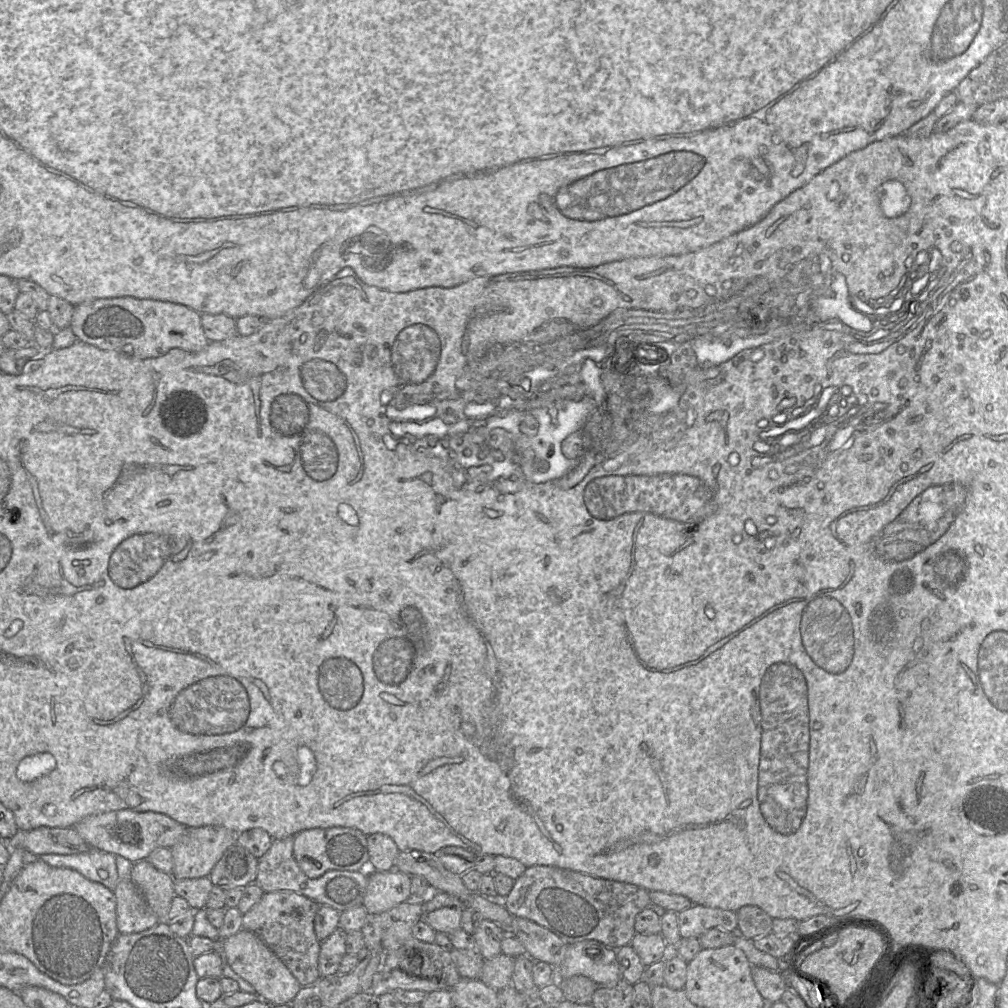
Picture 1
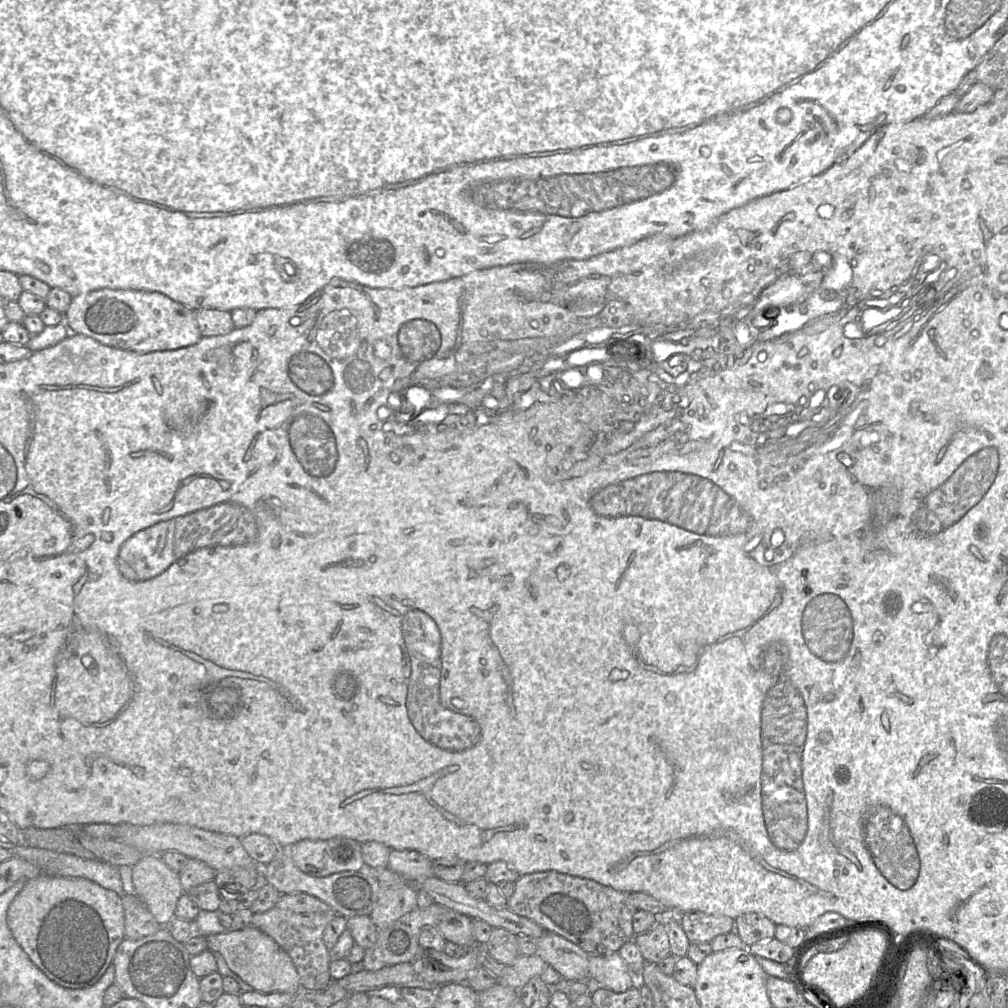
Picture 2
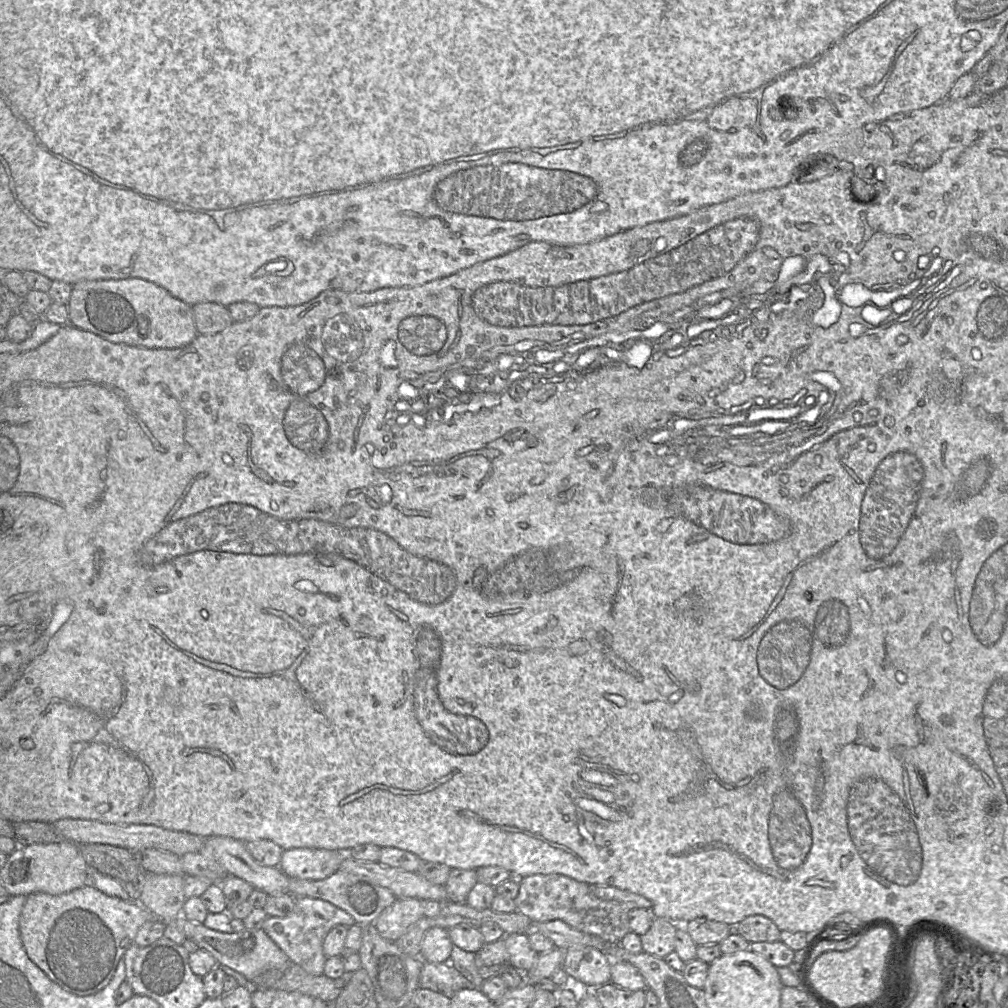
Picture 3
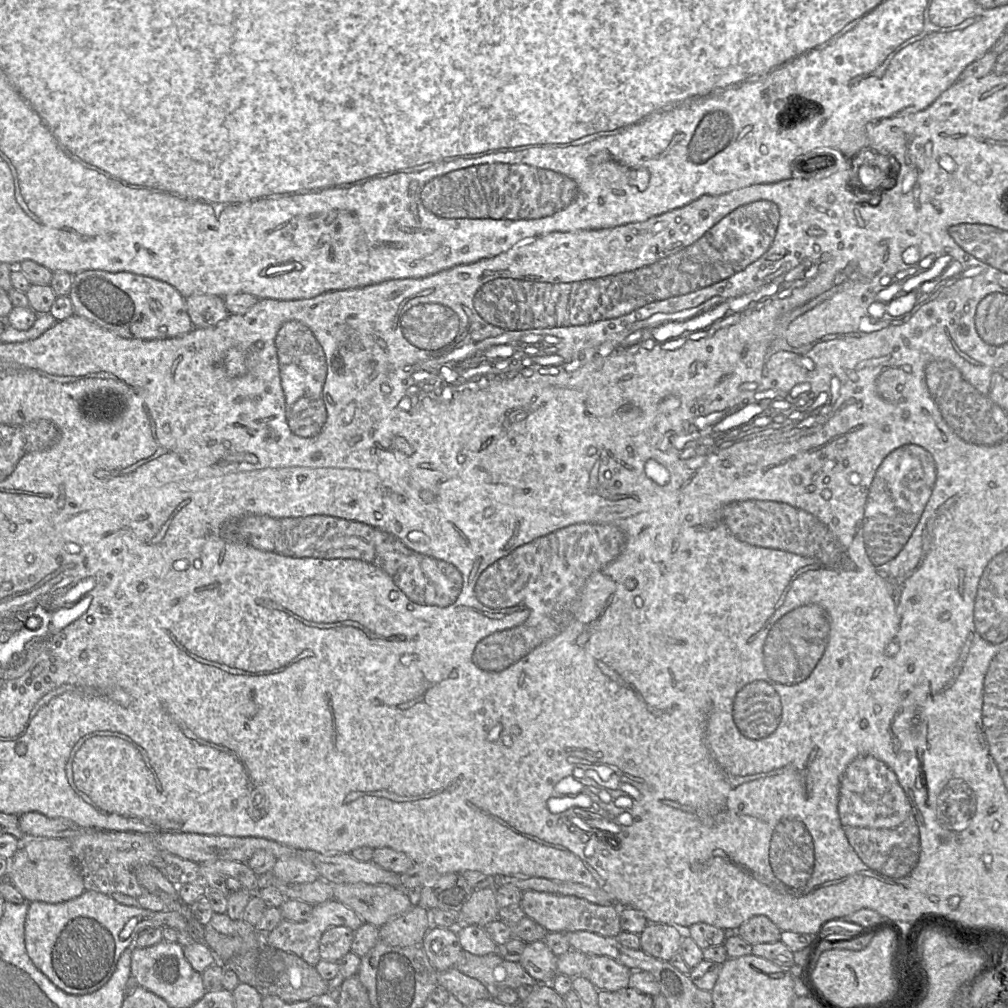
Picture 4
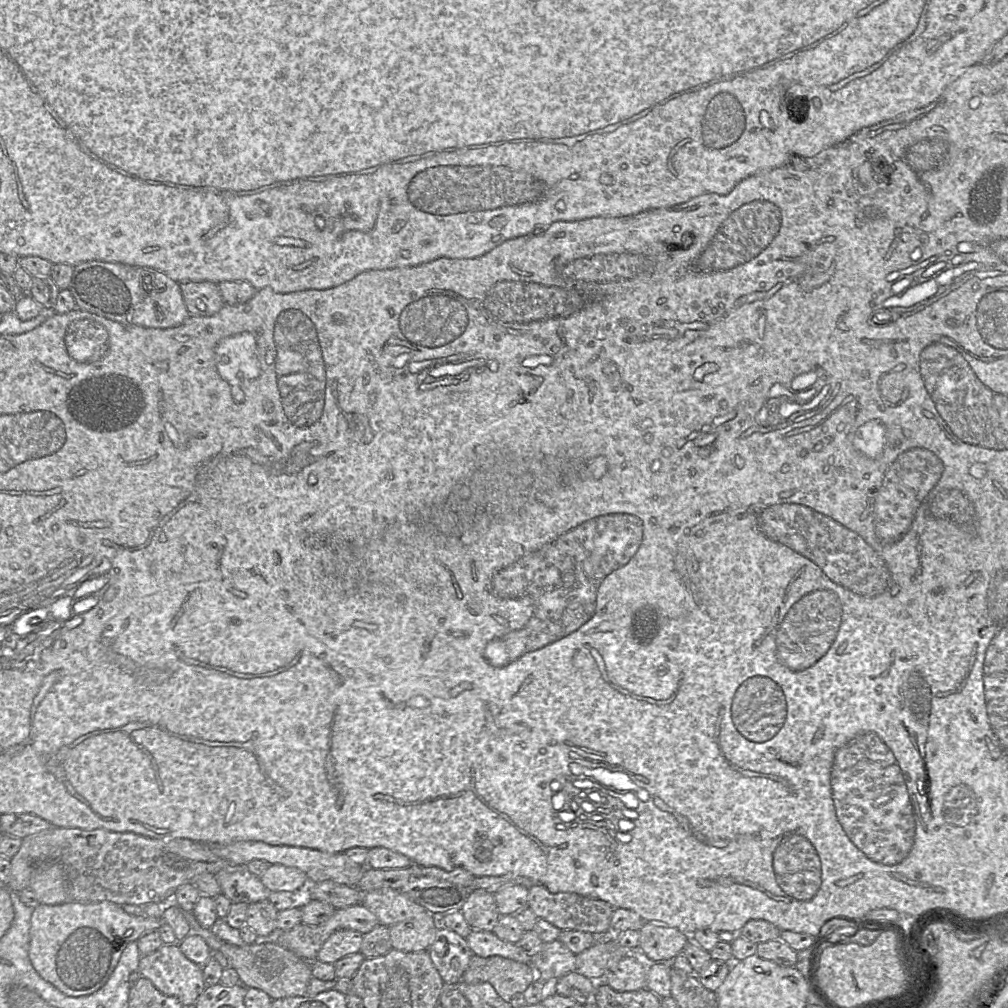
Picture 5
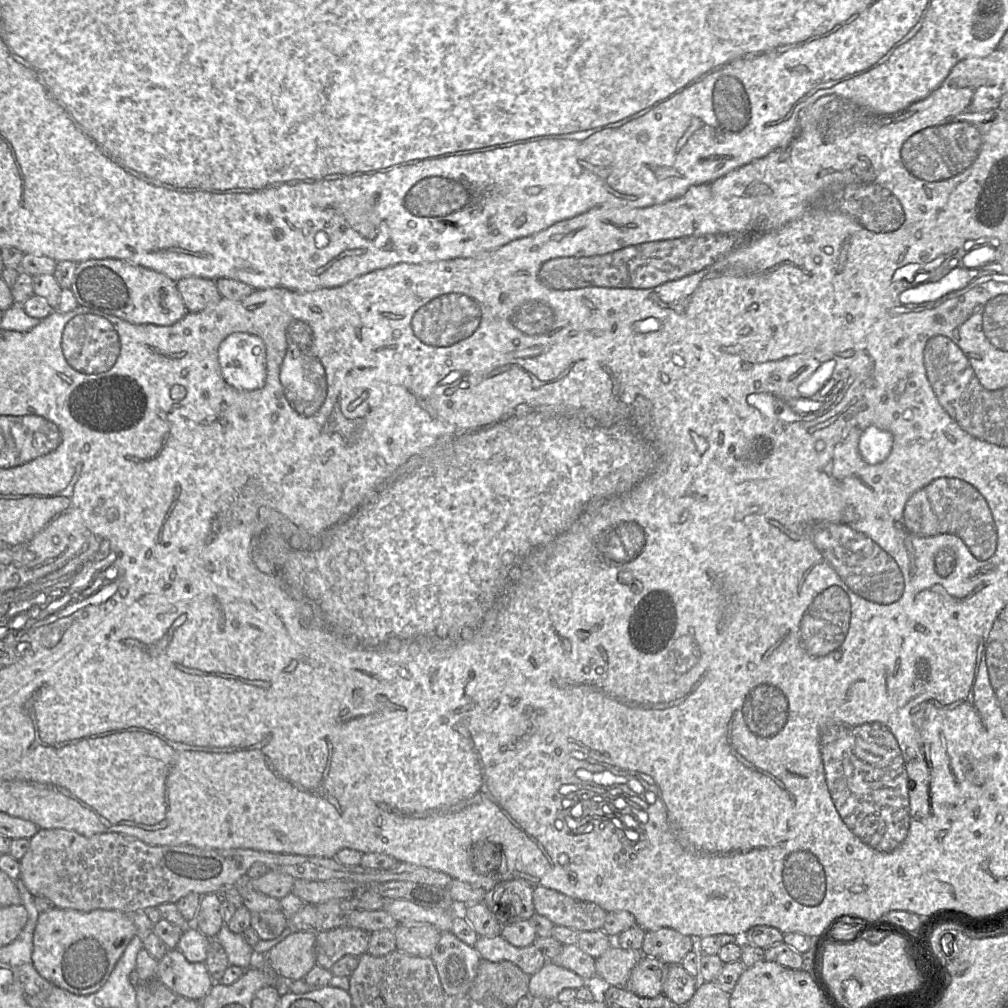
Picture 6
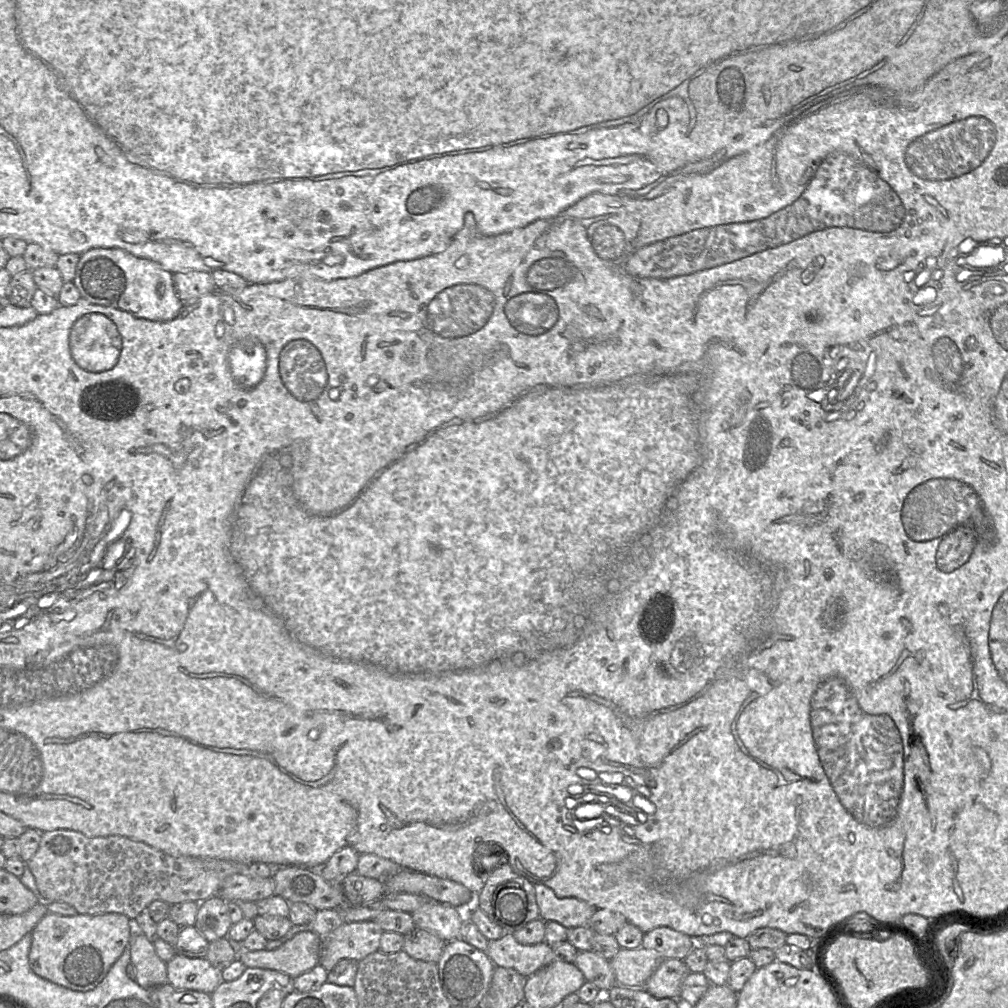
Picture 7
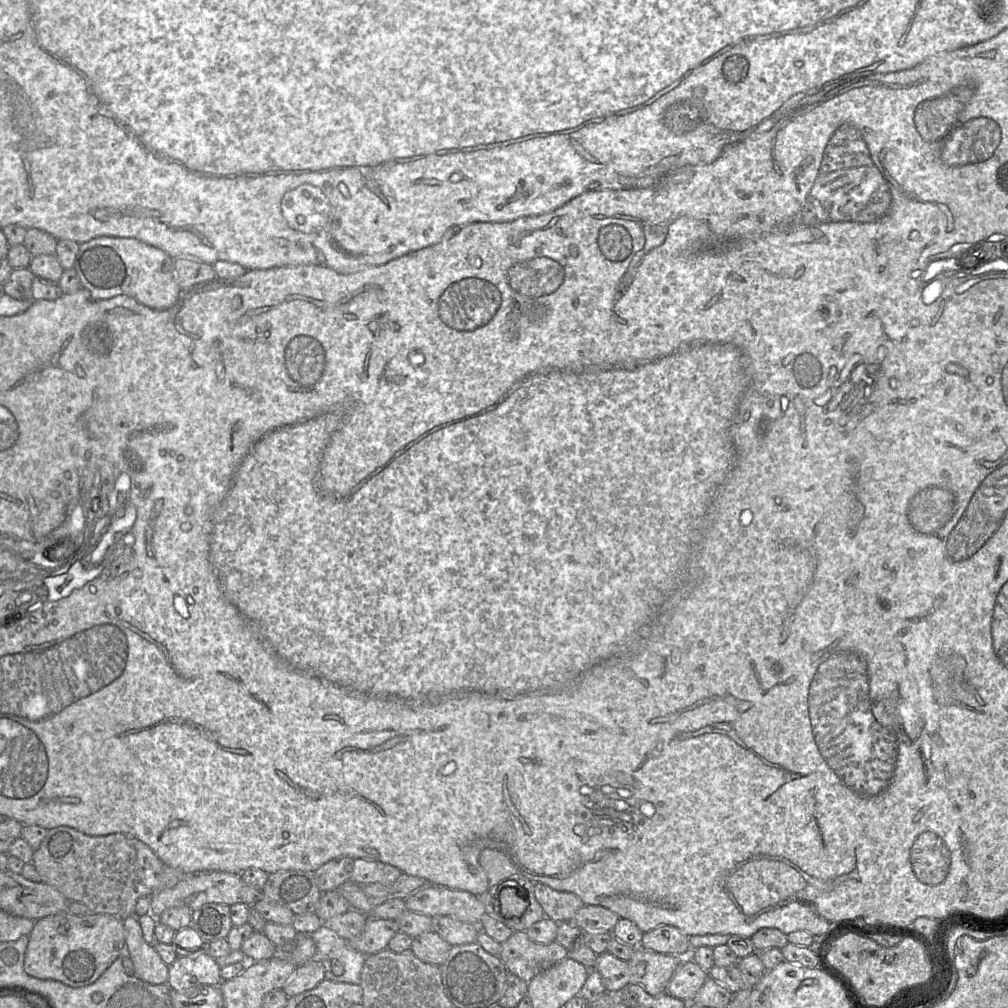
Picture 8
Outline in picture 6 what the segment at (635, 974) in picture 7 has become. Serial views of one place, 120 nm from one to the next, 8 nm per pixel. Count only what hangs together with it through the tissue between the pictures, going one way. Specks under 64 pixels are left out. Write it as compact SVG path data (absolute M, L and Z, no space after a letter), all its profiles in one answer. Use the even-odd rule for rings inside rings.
M614 943L595 959L595 973L607 985L624 987L642 957L641 951L627 950Z

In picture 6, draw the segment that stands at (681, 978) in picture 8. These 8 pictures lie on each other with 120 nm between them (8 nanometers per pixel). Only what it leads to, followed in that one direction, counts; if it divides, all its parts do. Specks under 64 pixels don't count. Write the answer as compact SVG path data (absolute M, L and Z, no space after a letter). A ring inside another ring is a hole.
M642 955L639 962L631 971L630 977L625 985L625 988L634 994L644 998L655 998L663 994L662 986L666 979L667 966L671 964L664 964L656 958Z

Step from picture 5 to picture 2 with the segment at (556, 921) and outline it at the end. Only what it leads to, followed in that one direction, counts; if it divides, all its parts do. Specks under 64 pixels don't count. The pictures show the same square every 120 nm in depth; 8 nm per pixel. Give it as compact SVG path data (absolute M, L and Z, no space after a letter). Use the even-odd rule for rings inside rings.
M549 870L520 876L507 907L544 930L575 943L588 954L613 953L634 939L632 919L637 908L629 895L629 892L615 890L591 879Z

